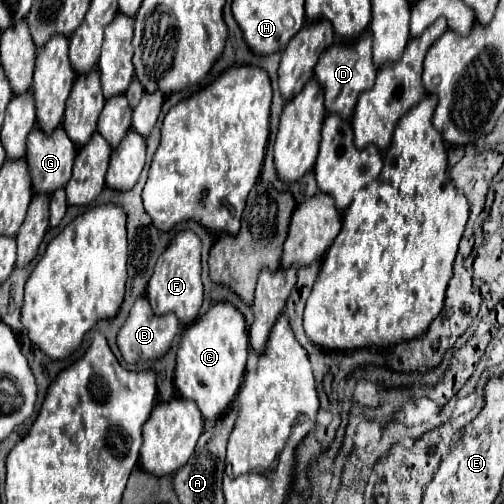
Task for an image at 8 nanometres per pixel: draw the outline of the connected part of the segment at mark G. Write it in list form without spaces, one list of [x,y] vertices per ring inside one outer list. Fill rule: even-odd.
[[[35,128],[29,134],[25,156],[33,192],[51,194],[65,186],[71,178],[75,156],[77,148],[63,128],[57,128],[51,136],[45,136],[39,128]]]

